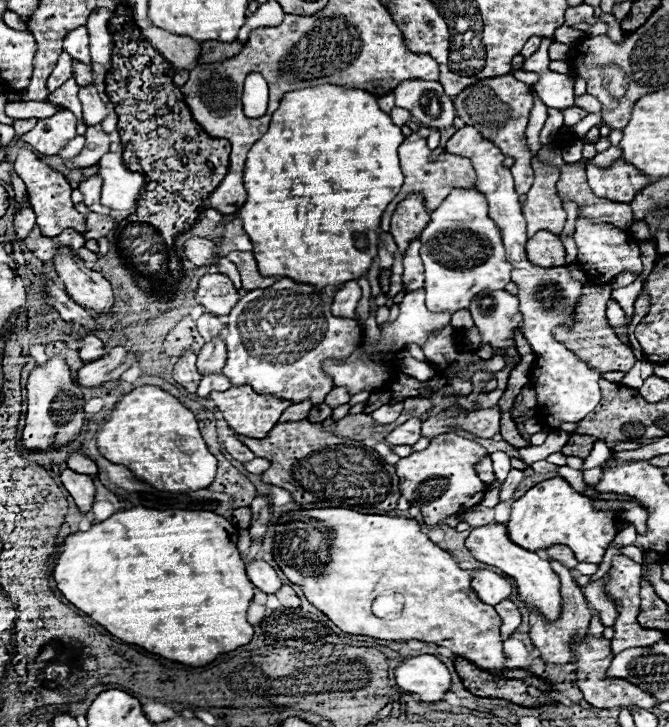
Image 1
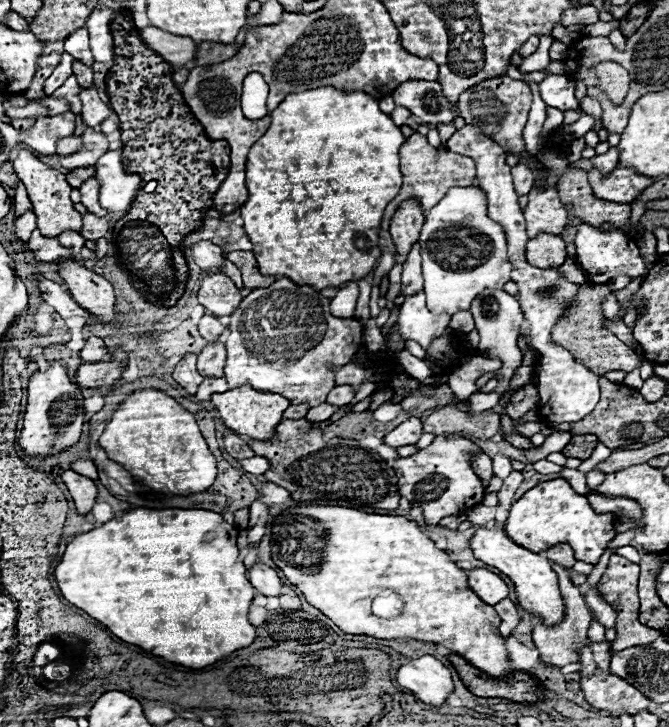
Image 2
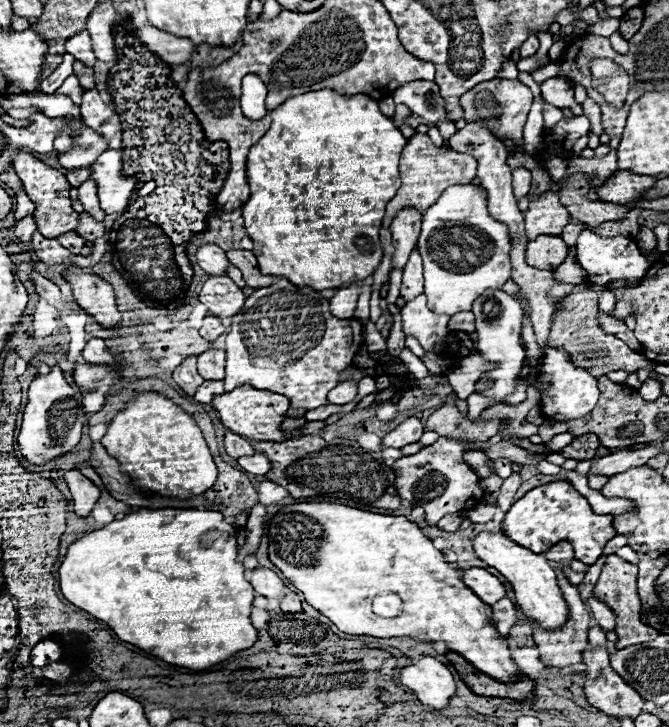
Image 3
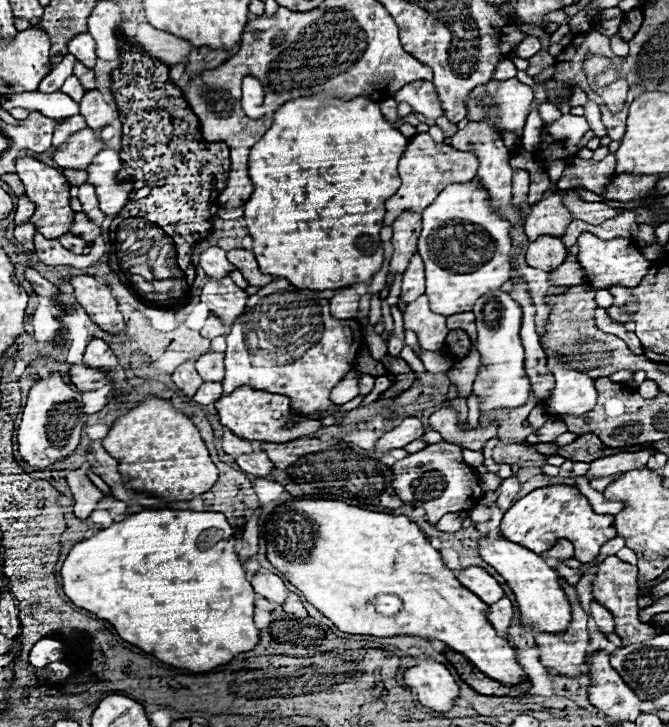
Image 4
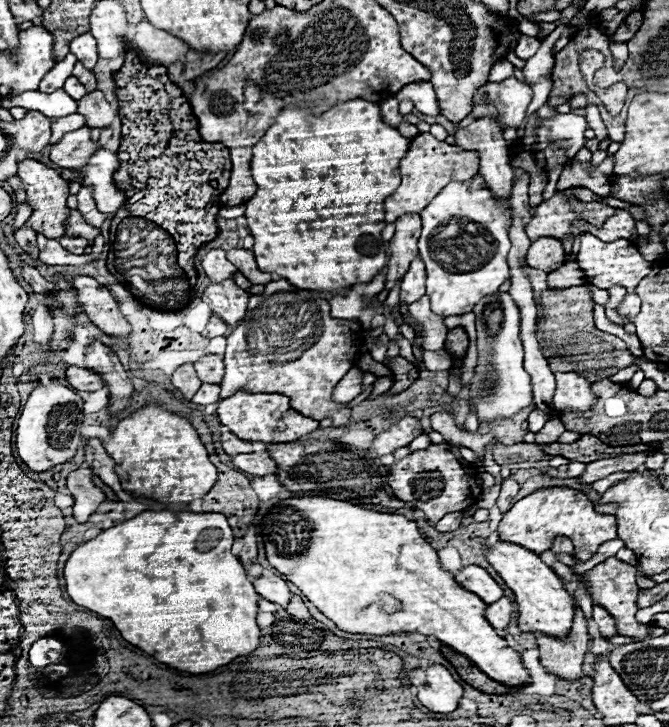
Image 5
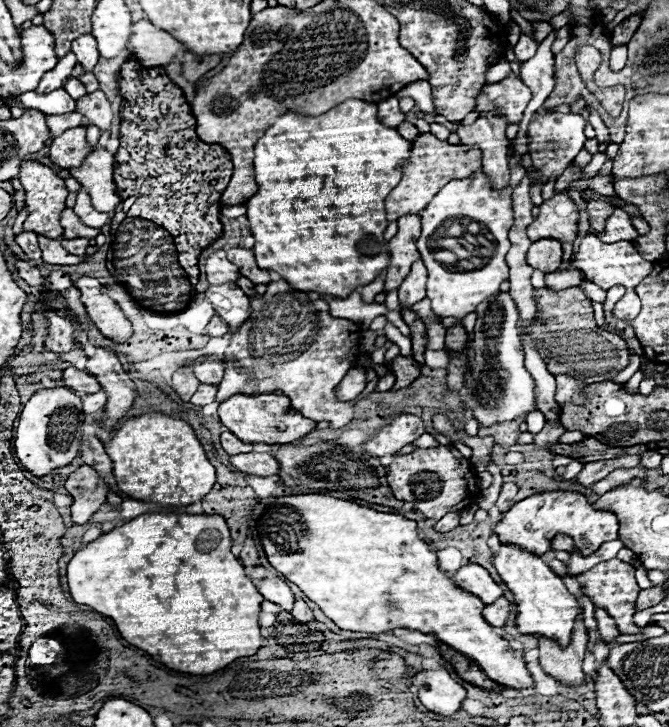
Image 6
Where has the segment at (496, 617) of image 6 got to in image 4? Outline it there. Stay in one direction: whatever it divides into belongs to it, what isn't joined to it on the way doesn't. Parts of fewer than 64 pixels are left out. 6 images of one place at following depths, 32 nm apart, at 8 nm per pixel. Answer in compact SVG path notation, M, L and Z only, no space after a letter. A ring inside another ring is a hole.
M504 596L502 600L490 604L490 610L488 610L488 620L492 622L492 626L498 630L498 632L506 632L510 622L512 622L512 616L514 616L514 608L512 608L512 602Z

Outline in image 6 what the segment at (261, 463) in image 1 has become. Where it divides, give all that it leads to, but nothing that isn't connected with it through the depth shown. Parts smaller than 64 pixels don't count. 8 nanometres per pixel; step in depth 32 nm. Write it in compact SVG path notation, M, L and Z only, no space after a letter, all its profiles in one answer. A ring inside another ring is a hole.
M248 452L248 454L234 454L230 456L230 464L244 474L254 474L254 476L272 476L278 474L278 460L266 452Z

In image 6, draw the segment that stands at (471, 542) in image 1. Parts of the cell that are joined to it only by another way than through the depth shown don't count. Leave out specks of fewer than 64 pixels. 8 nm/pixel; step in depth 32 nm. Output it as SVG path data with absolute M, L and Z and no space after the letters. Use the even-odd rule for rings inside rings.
M502 544L500 552L492 556L492 562L514 594L516 604L516 630L520 634L532 634L536 638L550 638L562 646L570 642L570 632L574 630L576 618L582 614L582 606L574 594L568 592L562 578L556 576L548 564L526 550L520 550L512 544Z

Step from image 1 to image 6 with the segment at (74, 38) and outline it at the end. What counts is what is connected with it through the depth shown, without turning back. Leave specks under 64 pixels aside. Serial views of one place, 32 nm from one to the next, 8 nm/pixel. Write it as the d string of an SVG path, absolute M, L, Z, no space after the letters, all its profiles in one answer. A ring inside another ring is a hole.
M84 34L72 42L72 52L78 56L78 64L82 64L84 72L92 72L92 68L98 64L98 48L92 34Z

